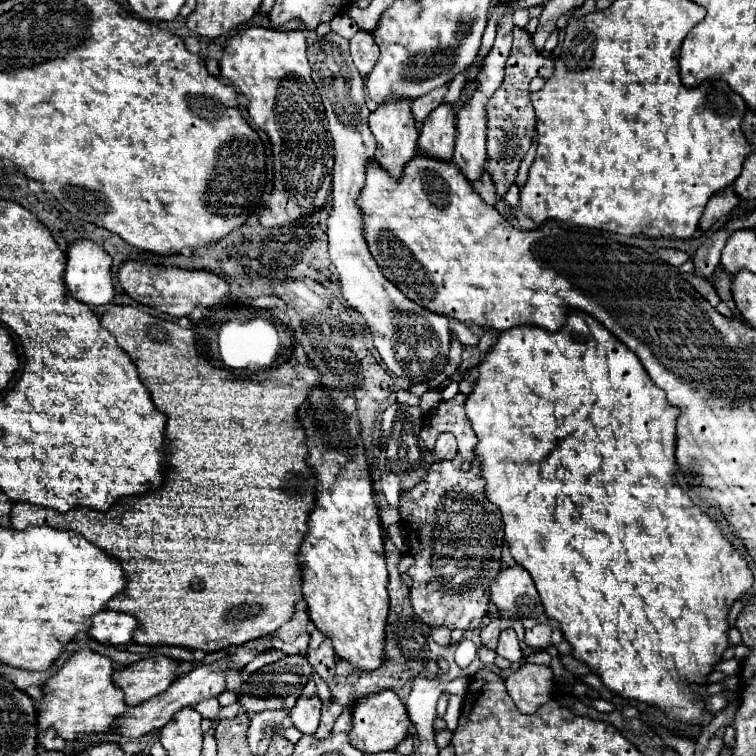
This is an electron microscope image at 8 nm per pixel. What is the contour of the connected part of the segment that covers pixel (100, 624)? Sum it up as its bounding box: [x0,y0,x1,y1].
[88,610,138,646]

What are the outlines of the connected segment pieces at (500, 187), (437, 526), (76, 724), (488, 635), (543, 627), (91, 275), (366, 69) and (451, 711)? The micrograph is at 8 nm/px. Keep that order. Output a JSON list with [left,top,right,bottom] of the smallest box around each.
[[486,28,554,198],[400,394,504,630],[36,648,124,740],[480,620,512,650],[524,622,552,646],[64,240,114,308],[350,30,380,78],[444,696,463,733]]

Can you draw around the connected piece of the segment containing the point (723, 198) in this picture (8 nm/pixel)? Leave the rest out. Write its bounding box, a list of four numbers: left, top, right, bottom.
[700,188,738,232]

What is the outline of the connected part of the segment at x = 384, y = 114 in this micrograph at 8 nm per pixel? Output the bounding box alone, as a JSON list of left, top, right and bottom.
[370,100,418,180]

